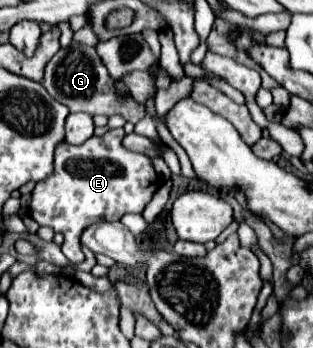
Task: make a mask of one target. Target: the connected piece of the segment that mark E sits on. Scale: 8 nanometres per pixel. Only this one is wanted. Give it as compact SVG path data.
M118 128L101 138L93 136L82 146L60 142L56 146L54 172L32 190L30 216L40 226L50 226L54 232L64 234L62 252L70 262L80 262L84 258L80 250L80 234L84 226L90 226L92 222L116 222L126 212L142 212L162 182L158 174L152 172L148 156L120 146L122 136L124 130Z

